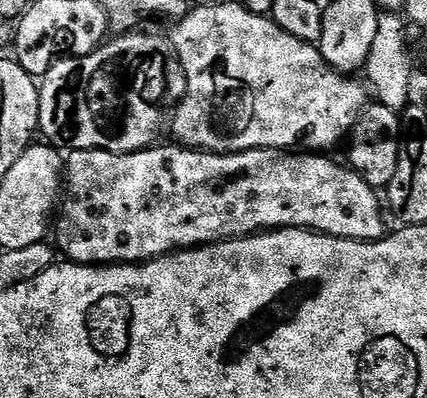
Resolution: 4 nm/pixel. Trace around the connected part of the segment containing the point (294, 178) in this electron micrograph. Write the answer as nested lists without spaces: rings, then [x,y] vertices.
[[[153,144],[147,150],[139,150],[133,154],[115,154],[109,150],[74,150],[67,155],[66,158],[66,189],[62,194],[62,205],[59,207],[58,216],[60,219],[55,219],[54,230],[56,226],[56,242],[59,253],[63,255],[69,262],[75,262],[82,266],[110,266],[113,264],[127,264],[129,262],[148,262],[152,258],[160,258],[163,254],[170,254],[174,250],[191,250],[193,246],[211,246],[213,242],[227,242],[229,238],[246,238],[249,234],[258,234],[270,230],[314,230],[318,234],[329,234],[335,238],[353,238],[356,242],[379,242],[385,237],[386,229],[384,230],[384,214],[382,209],[382,198],[377,191],[373,190],[370,184],[366,184],[366,180],[362,180],[362,176],[358,176],[355,170],[347,165],[339,166],[336,162],[331,162],[328,156],[320,152],[289,152],[288,150],[243,150],[237,154],[209,154],[203,150],[194,150],[179,144],[171,144],[172,146],[160,146],[161,144]]]

